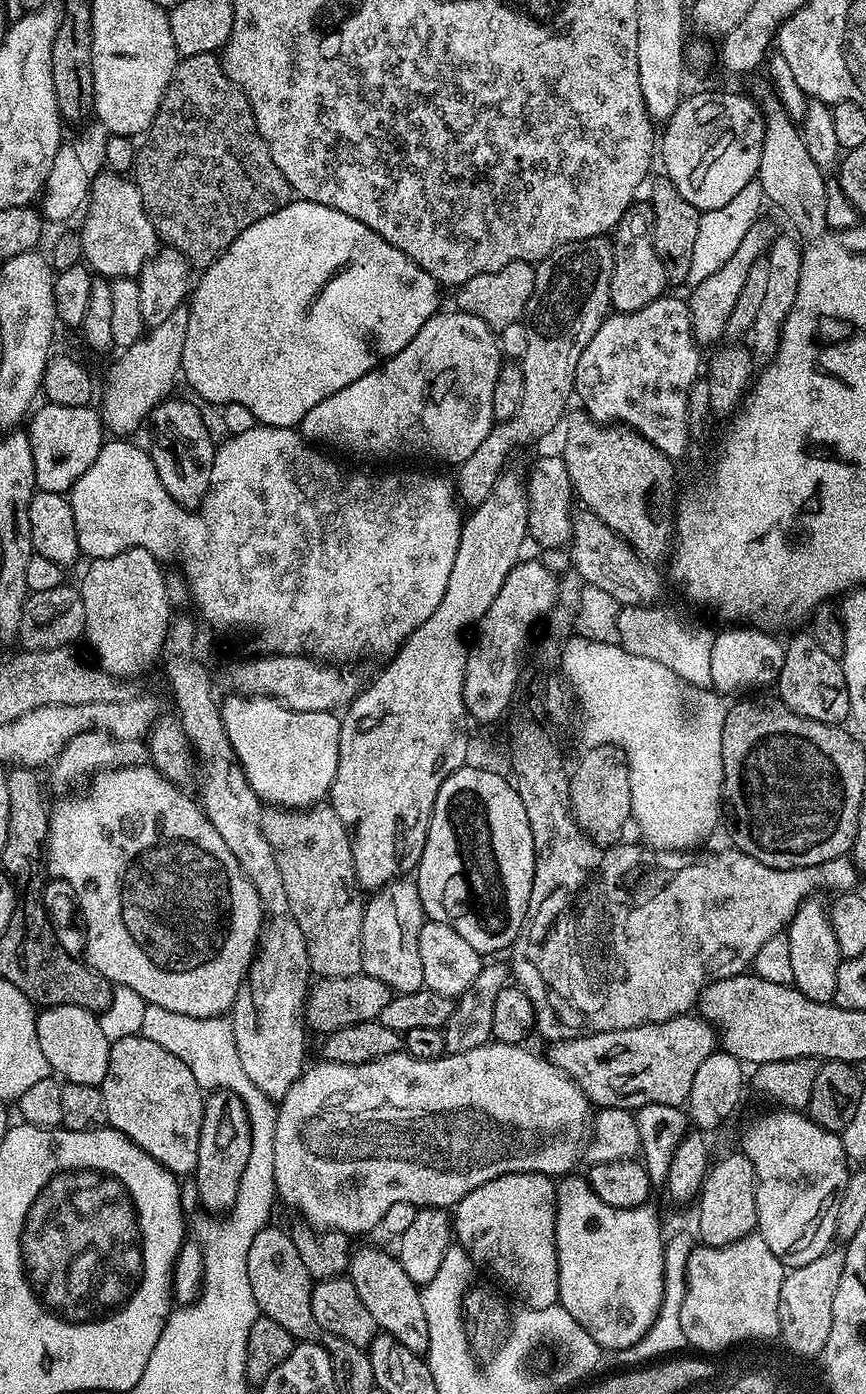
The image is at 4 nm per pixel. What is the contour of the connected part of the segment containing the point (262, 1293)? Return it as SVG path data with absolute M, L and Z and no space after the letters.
M269 1226L254 1236L247 1255L246 1272L249 1275L250 1290L261 1315L277 1322L299 1343L315 1343L322 1333L311 1309L313 1279L299 1257L298 1248L291 1235Z

